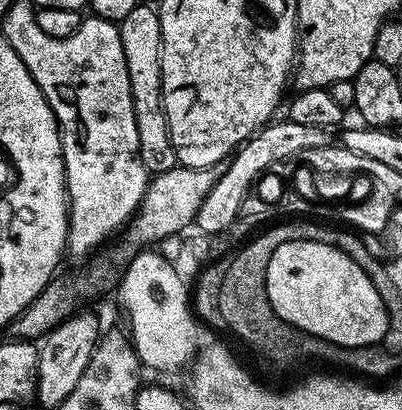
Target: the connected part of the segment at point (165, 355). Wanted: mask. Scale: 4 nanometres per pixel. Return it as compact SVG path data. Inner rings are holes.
M181 235L165 238L158 245L157 250L139 250L132 260L126 261L124 270L117 280L117 293L123 308L127 311L127 324L131 345L139 355L140 365L144 369L152 368L155 372L175 372L178 368L186 369L194 361L200 351L199 328L200 321L193 311L193 296L189 286L180 281L180 276L174 270L172 261L180 253Z

